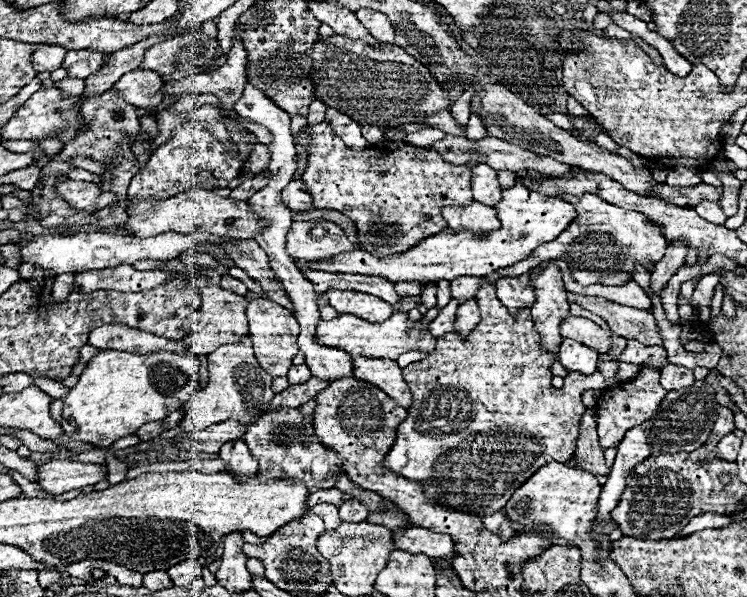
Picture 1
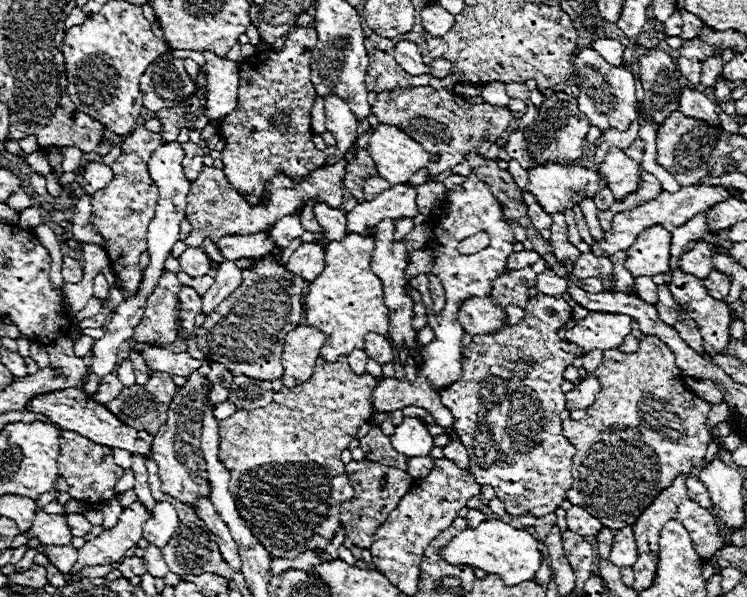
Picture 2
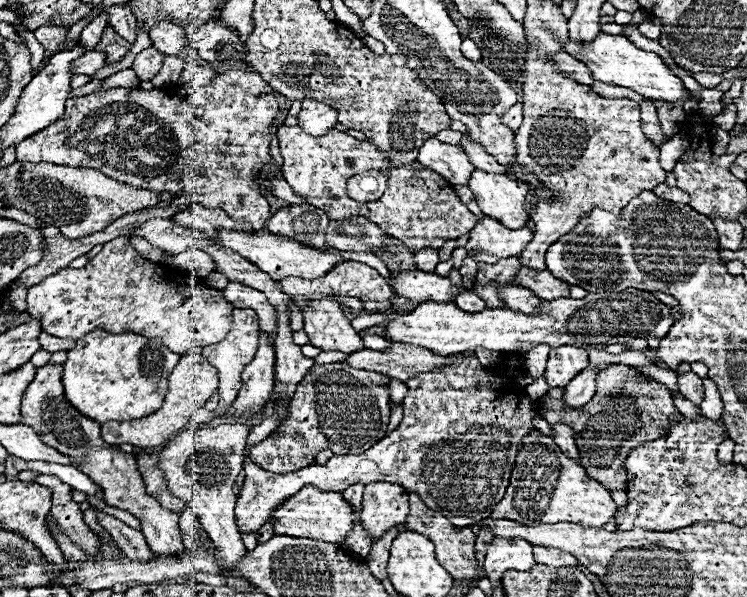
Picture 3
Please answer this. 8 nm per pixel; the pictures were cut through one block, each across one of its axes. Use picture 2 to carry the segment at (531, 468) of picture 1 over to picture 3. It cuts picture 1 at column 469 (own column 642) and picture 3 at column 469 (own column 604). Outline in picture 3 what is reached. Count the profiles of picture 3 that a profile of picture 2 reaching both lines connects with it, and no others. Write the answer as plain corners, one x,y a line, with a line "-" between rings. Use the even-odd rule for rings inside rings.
522,350
516,356
516,362
512,362
508,356
502,356
498,364
494,366
482,366
478,362
474,352
466,351
461,357
451,358
448,366
436,368
432,372
420,372
406,382
406,396
402,400
404,404
404,418
396,430
392,430
386,438
382,438
378,444
374,444
370,450
362,454
340,454
332,456
328,464
310,464
302,470
288,472
288,474
274,474
268,472
246,456
246,480
242,484
238,502
236,502
236,526
238,532
244,536
250,530
256,532
262,524
270,520
270,514
284,502
284,498
290,498
296,494
302,486
314,484
320,490
336,490
342,492
352,484
370,484
370,482
392,482
404,486
406,492
414,492
420,496
420,500
446,516
454,526
468,528
476,522
488,518
494,510
494,506
504,498
506,488
510,484
510,474
516,462
516,454
522,446
522,438
532,434
536,428
532,424
534,416
540,416
538,400
530,400
526,394
526,386
534,384
536,378
530,376
528,364
524,361

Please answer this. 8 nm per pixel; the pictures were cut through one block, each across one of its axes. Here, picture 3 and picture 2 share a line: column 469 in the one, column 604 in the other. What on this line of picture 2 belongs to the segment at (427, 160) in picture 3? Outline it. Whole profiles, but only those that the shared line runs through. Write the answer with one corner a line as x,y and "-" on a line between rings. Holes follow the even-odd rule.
610,148
598,168
598,174
604,174
604,180
614,192
614,198
622,198
638,188
640,164
628,158
620,148

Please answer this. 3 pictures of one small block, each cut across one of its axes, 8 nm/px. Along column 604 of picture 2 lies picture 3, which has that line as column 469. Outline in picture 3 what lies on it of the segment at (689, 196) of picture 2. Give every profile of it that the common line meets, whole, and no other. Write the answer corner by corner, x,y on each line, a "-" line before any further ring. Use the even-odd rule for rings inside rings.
484,216
468,234
466,252
476,262
496,262
500,258
520,256
530,242
530,228
510,230
498,220

